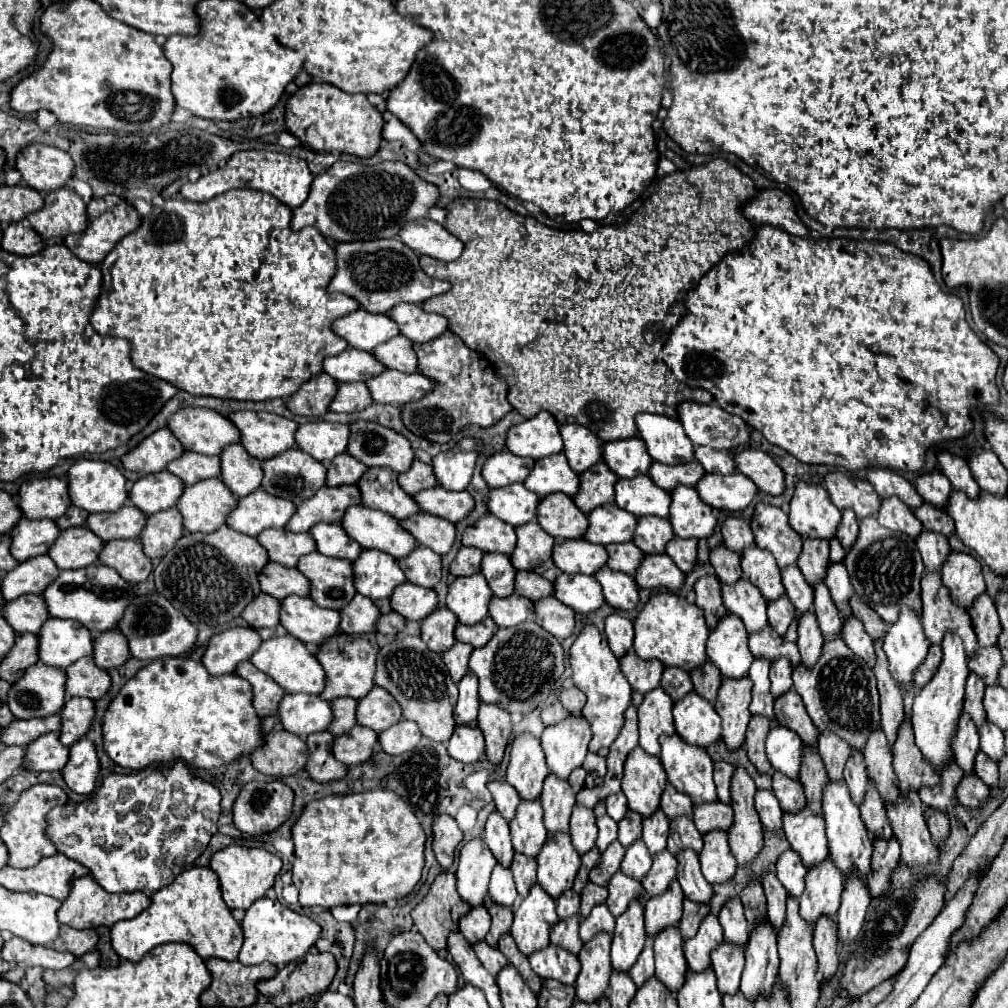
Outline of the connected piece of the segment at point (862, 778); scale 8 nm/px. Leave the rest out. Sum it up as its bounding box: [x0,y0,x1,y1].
[845,757,869,805]

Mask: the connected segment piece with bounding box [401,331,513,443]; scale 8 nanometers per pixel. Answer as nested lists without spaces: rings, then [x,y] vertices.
[[[445,331],[441,337],[429,343],[415,343],[415,349],[421,373],[439,383],[423,399],[401,407],[403,423],[415,435],[435,443],[445,443],[451,439],[451,433],[457,433],[461,427],[491,427],[513,411],[507,399],[507,381],[497,377],[493,365],[485,357],[471,351],[455,333]]]

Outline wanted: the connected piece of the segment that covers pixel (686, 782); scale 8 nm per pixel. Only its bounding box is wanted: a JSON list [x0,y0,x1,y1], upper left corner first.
[659,735,717,805]

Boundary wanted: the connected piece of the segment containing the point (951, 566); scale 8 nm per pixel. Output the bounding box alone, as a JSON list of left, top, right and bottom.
[941,553,985,611]

